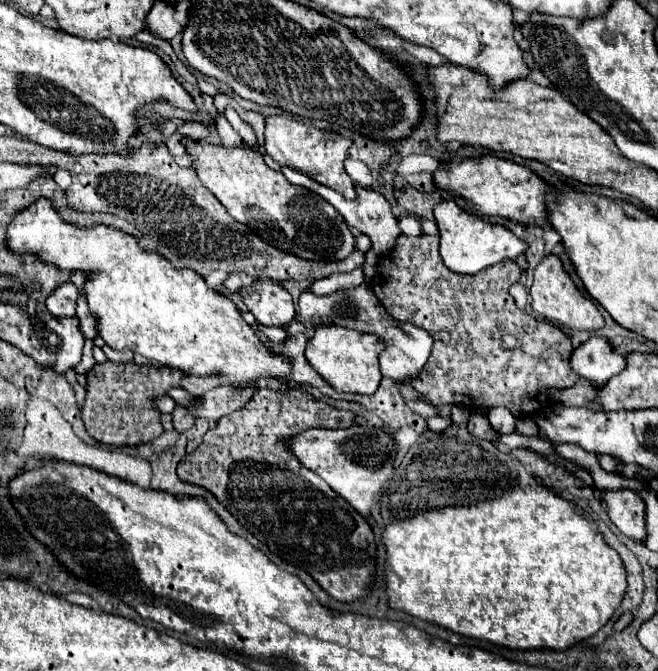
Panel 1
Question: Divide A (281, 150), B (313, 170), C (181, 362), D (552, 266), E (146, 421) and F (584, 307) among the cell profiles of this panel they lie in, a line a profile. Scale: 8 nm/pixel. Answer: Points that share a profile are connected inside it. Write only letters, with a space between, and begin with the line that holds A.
A B
C
D F
E

